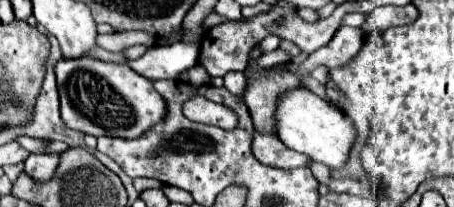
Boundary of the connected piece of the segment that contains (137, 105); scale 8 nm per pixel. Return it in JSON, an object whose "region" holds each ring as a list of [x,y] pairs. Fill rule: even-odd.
{"region":[[[93,57],[85,59],[63,59],[55,65],[59,97],[61,97],[61,119],[69,129],[95,135],[95,137],[121,137],[121,139],[135,139],[149,131],[155,123],[163,121],[167,115],[165,99],[153,89],[153,81],[135,73],[129,65],[119,63],[105,63]]]}

